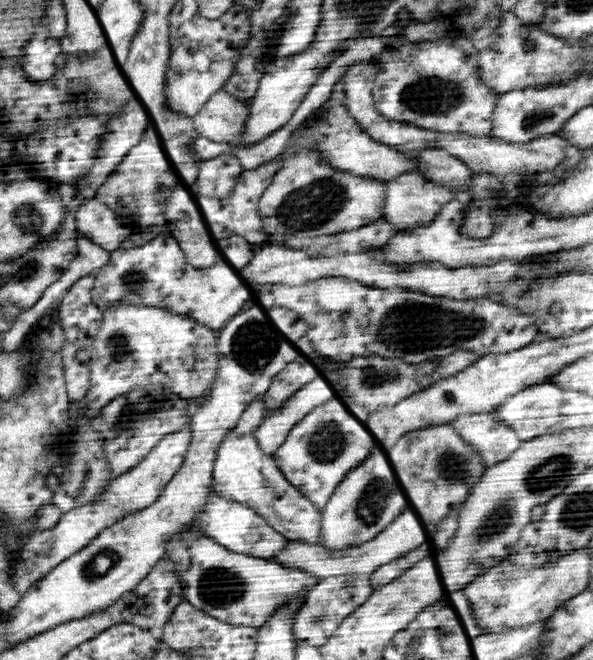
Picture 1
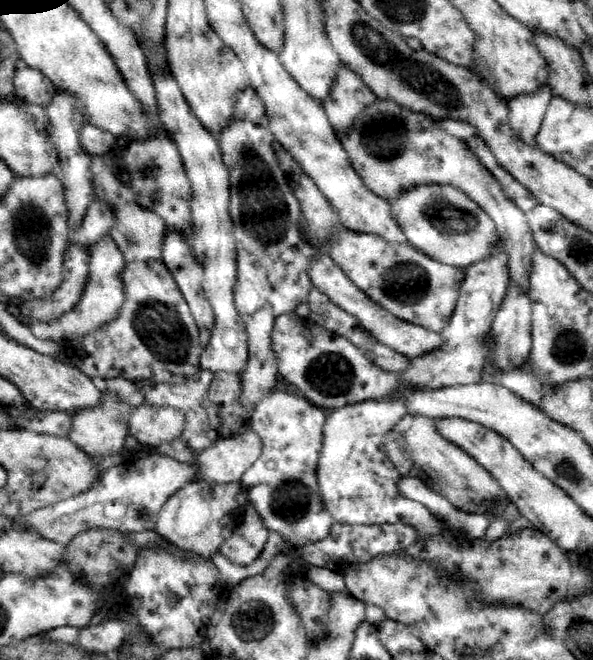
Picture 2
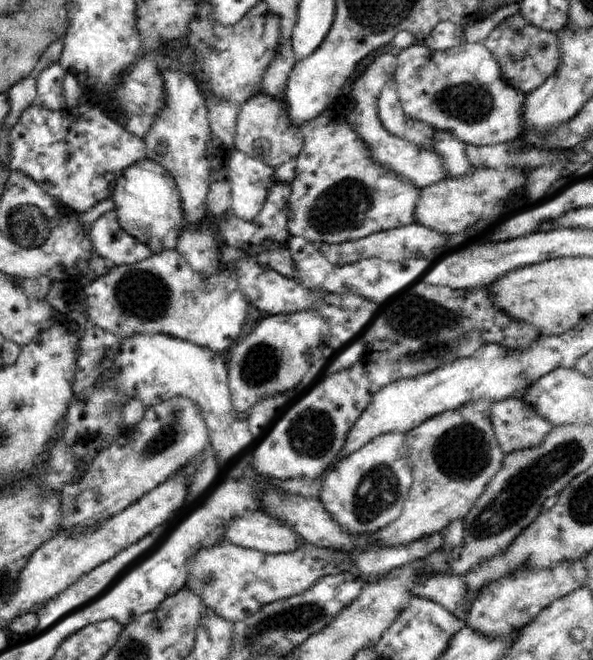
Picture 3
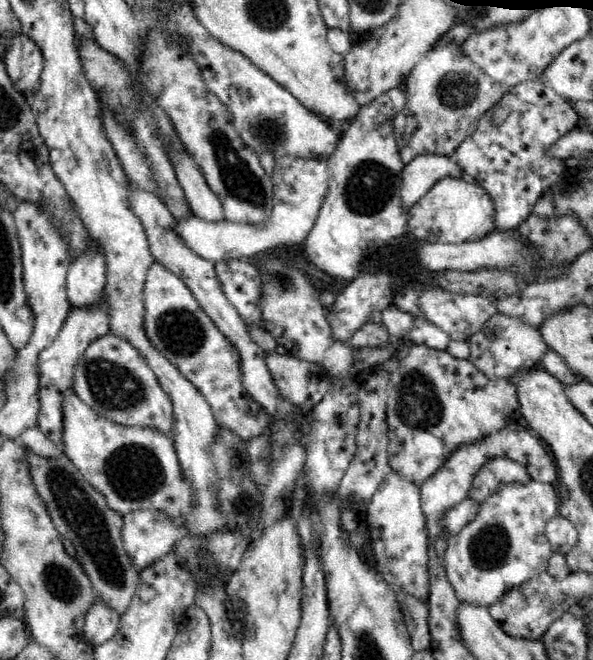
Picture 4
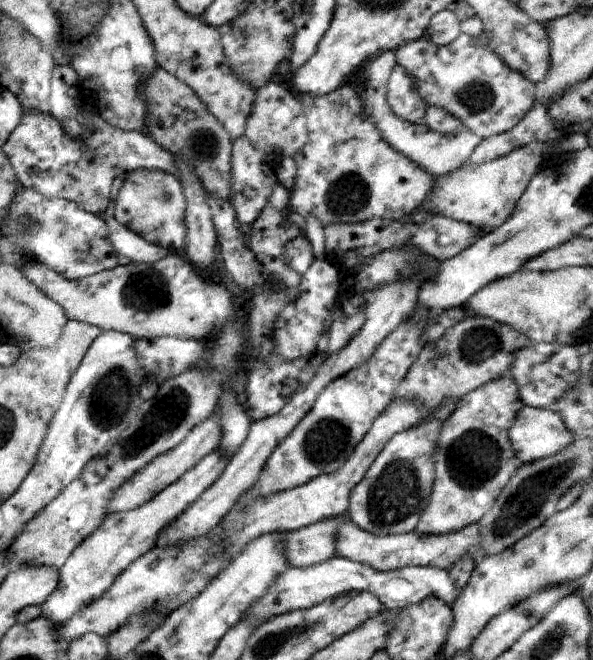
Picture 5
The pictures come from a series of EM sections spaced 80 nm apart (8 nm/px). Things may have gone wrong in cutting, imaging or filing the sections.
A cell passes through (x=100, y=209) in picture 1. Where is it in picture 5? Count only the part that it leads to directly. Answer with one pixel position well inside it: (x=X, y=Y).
(x=130, y=245)

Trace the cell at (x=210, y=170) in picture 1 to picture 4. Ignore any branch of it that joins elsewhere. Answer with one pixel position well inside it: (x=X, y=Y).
(x=461, y=317)

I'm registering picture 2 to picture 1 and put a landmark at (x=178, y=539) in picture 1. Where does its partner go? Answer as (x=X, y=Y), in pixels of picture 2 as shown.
(x=532, y=404)

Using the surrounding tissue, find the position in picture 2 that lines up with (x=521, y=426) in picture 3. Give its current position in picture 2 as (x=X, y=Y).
(x=344, y=85)

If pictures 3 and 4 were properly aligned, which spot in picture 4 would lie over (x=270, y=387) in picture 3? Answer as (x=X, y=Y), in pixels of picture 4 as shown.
(x=260, y=285)

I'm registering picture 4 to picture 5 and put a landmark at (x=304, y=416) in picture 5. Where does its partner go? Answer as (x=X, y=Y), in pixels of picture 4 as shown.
(x=211, y=319)

